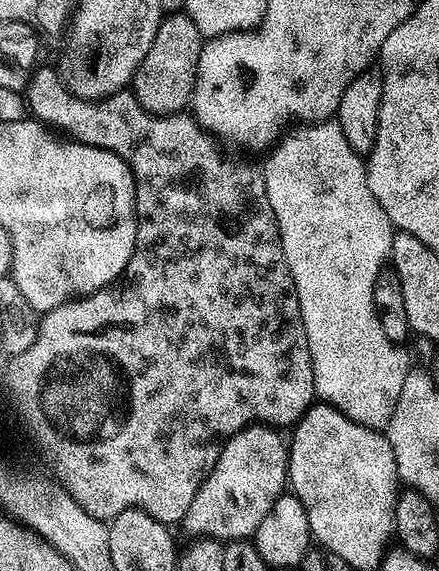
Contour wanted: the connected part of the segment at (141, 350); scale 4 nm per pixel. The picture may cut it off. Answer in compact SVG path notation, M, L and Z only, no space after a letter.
M42 65L31 77L24 94L29 114L37 117L43 124L57 129L75 143L114 151L130 164L130 171L134 175L134 212L138 214L134 252L117 282L45 312L38 323L38 335L32 345L19 353L22 359L18 357L18 363L38 363L38 359L50 359L50 355L54 355L58 347L62 347L62 351L66 351L66 347L106 347L106 351L114 351L114 355L118 355L118 359L122 359L122 363L130 367L130 375L134 375L134 419L130 419L130 427L126 427L126 431L122 431L122 435L118 435L114 443L106 443L106 447L58 447L58 451L50 451L50 459L58 463L57 486L66 490L76 501L76 505L84 509L84 513L103 521L114 519L129 507L137 507L156 521L167 525L179 524L186 515L188 505L192 505L192 497L196 497L200 485L216 465L230 438L251 424L269 425L275 429L293 428L302 414L316 403L312 357L308 349L308 337L304 333L300 301L296 285L292 281L292 273L288 269L288 261L284 257L276 213L272 213L272 205L268 202L265 174L259 168L257 171L244 163L225 160L218 153L215 140L203 131L193 114L149 115L136 101L134 92L130 89L118 91L107 99L81 99L66 90L61 75L53 66Z

